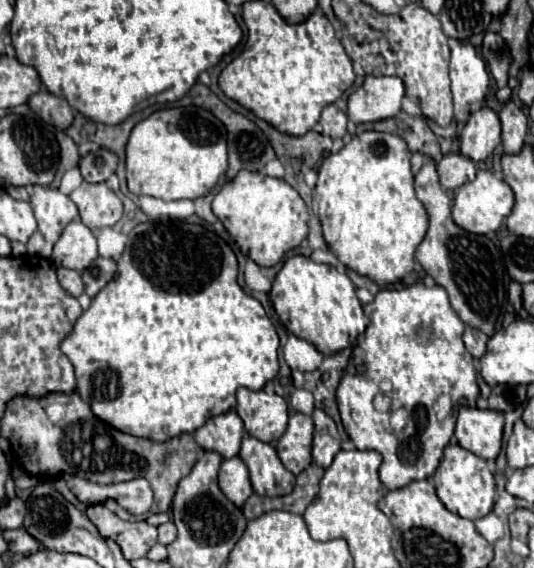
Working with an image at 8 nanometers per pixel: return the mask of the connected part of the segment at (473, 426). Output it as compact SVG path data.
M462 407L456 419L456 441L460 447L484 459L496 459L502 449L504 415L492 409Z

